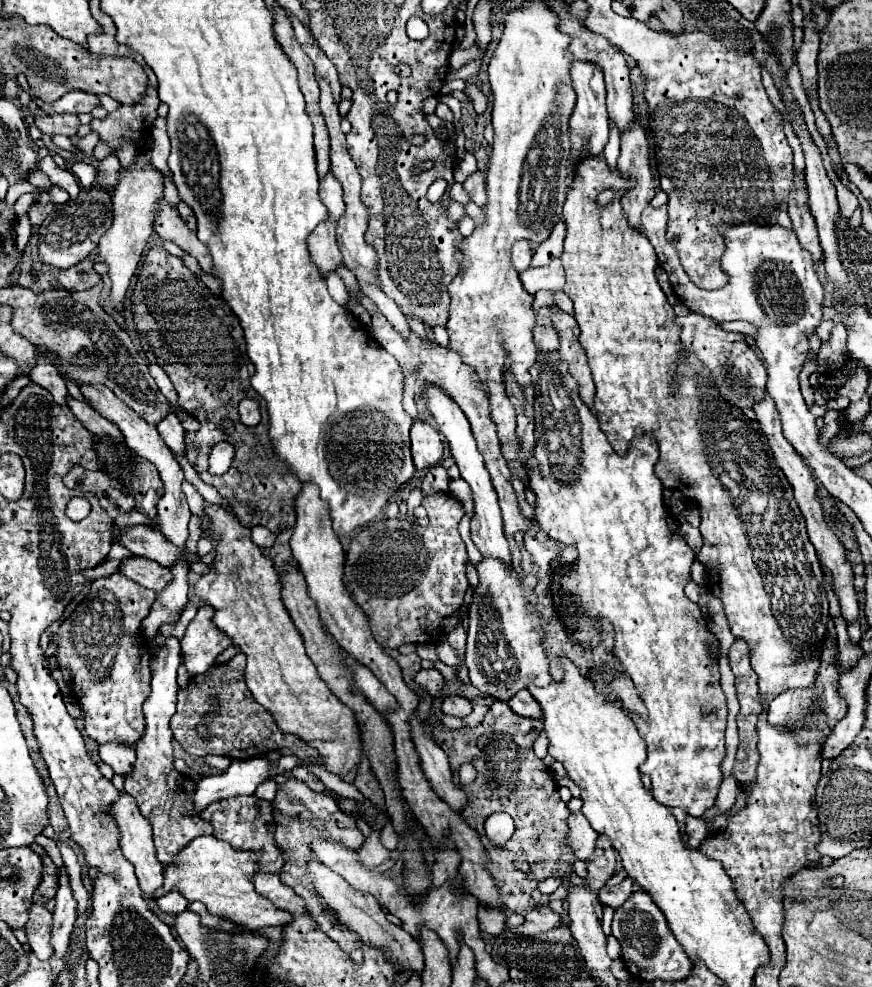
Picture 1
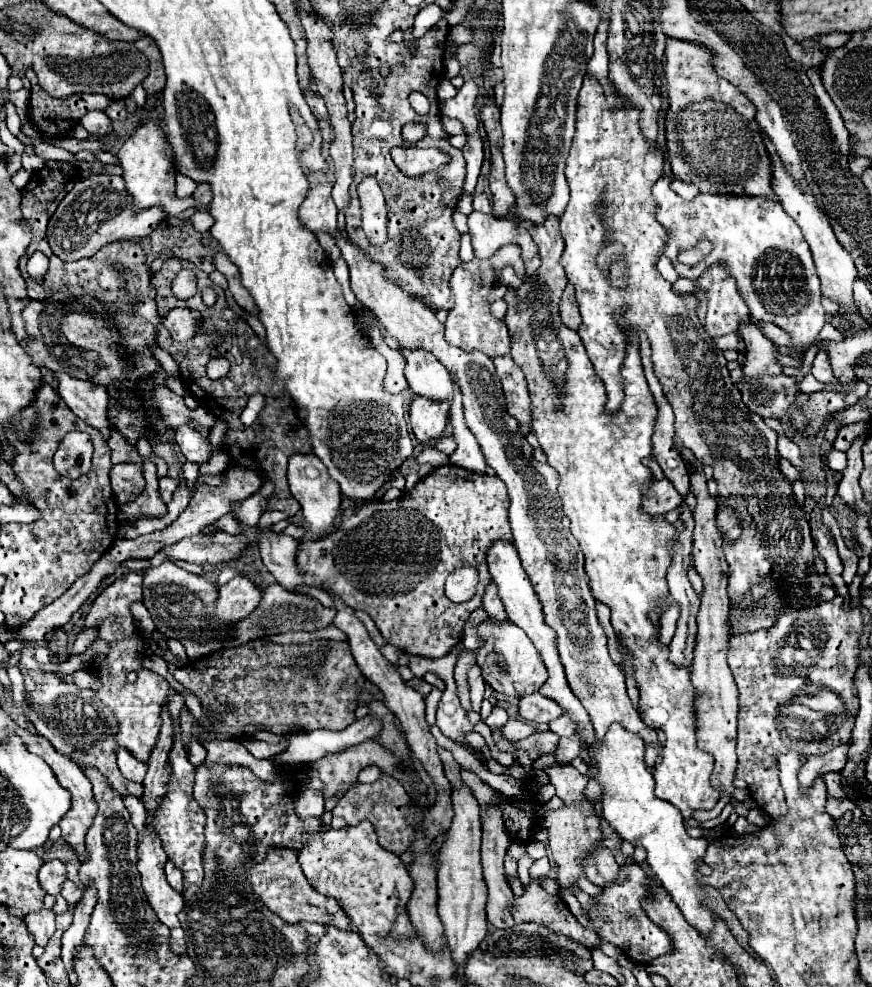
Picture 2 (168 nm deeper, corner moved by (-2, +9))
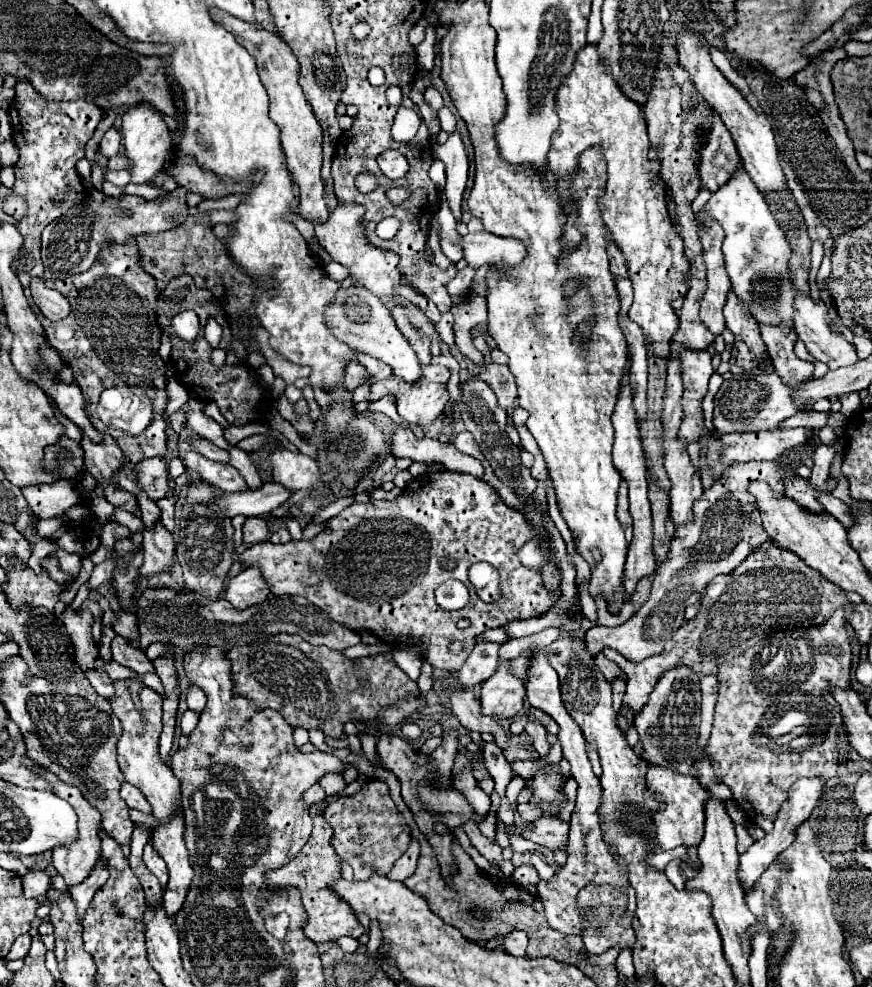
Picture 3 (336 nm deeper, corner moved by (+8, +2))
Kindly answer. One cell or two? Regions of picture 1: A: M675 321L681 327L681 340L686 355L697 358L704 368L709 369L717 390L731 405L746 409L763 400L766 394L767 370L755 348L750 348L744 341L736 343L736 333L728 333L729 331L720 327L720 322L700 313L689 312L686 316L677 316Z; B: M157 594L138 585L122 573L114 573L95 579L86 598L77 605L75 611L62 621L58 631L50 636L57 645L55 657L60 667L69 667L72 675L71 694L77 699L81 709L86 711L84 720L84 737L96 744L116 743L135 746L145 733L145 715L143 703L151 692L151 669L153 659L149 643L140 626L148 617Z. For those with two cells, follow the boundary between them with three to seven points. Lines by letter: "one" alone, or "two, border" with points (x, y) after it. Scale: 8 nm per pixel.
A: one
B: one

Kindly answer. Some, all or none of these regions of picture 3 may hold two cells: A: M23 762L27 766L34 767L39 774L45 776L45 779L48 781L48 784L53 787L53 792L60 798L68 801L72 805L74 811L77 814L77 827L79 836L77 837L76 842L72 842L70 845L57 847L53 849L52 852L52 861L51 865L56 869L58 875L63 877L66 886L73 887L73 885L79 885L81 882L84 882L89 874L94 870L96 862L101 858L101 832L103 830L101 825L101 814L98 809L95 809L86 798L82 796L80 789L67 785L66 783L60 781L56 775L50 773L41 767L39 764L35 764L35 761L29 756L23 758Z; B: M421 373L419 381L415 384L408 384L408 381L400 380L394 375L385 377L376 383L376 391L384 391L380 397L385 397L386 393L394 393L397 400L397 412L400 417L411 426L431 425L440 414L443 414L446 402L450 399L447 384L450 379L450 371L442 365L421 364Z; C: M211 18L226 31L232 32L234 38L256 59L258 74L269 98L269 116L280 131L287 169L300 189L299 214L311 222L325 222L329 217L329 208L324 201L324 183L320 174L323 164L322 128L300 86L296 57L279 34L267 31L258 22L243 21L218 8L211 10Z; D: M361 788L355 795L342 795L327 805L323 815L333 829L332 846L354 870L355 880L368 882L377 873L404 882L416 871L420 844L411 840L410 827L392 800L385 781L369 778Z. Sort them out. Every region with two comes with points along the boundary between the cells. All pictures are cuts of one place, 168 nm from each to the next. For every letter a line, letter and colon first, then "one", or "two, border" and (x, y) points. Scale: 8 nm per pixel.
A: one
B: one
C: one
D: two, border (411, 840), (401, 857), (387, 873), (388, 875)

